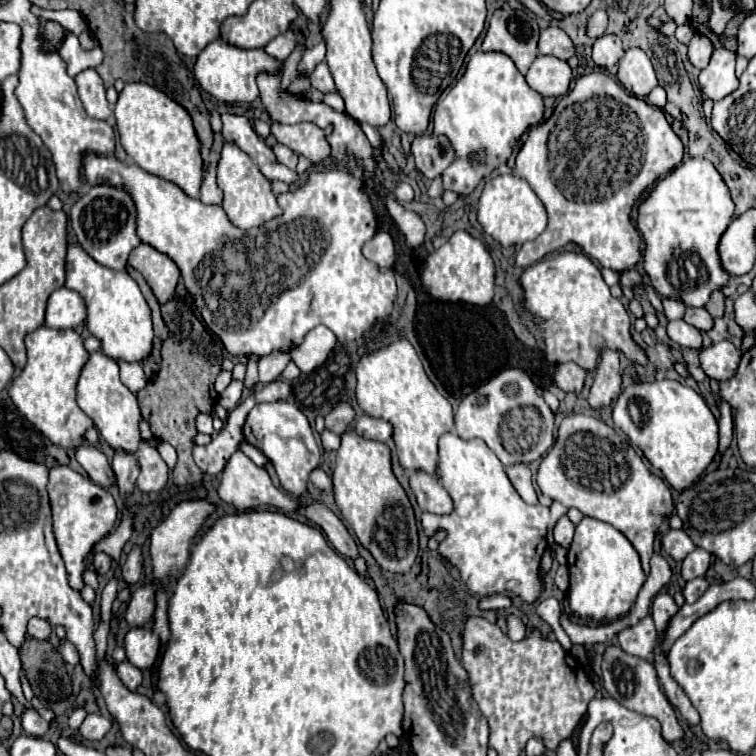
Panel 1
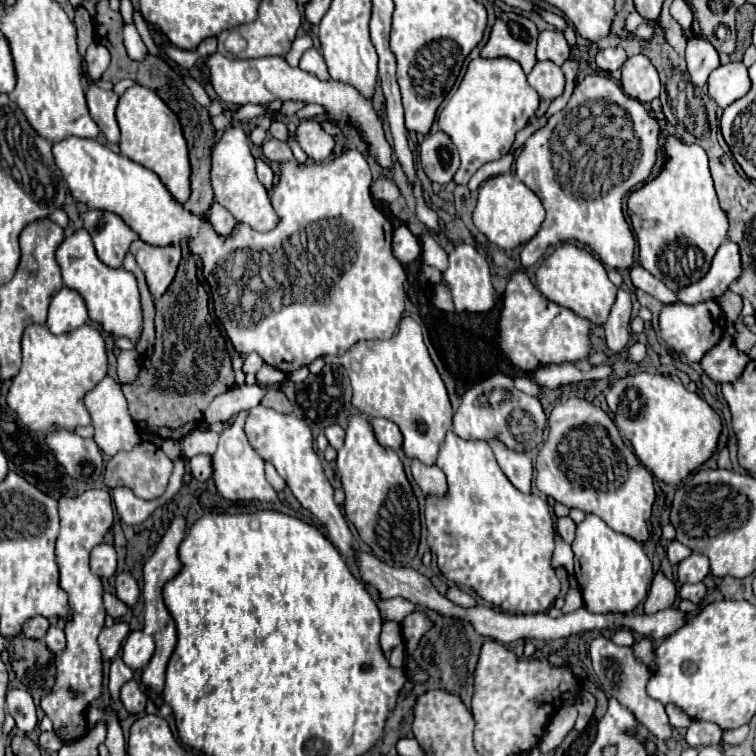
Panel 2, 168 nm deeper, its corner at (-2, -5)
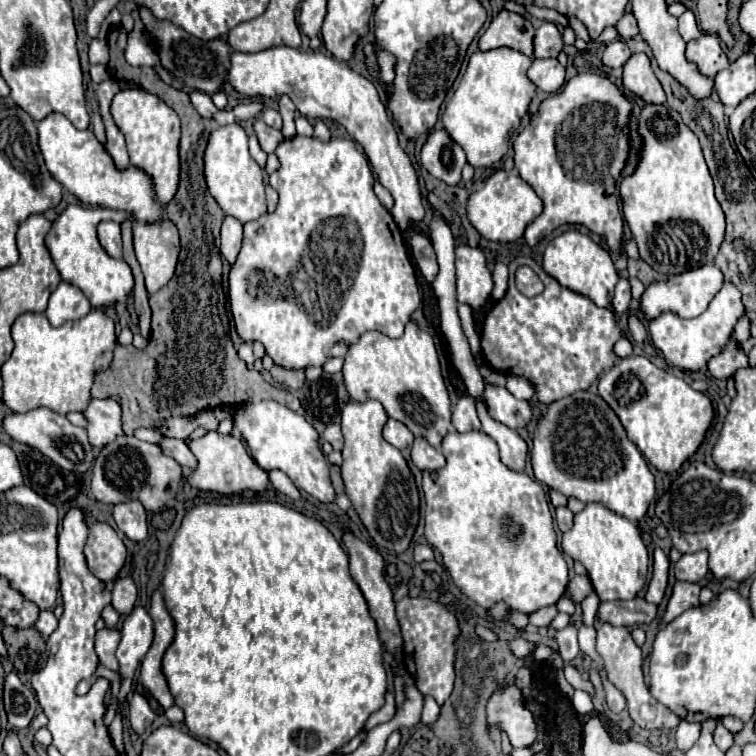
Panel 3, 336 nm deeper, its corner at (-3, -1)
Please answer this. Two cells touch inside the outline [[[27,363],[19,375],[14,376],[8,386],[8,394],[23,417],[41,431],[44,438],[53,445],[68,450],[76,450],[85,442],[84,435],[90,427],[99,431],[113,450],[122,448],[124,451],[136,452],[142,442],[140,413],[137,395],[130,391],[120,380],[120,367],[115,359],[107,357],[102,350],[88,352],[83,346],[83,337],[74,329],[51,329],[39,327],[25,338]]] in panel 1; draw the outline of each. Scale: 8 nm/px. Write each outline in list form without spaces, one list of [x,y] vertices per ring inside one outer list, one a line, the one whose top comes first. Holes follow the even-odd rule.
[[[39,327],[25,338],[27,363],[8,386],[8,394],[23,417],[41,431],[53,445],[76,450],[85,442],[84,435],[94,420],[77,403],[77,381],[88,360],[89,352],[83,346],[83,337],[74,329]]]
[[[102,350],[89,352],[77,381],[77,403],[94,420],[95,429],[113,450],[122,448],[124,451],[136,452],[142,442],[140,413],[137,395],[130,391],[120,380],[120,367],[115,359],[107,357]]]

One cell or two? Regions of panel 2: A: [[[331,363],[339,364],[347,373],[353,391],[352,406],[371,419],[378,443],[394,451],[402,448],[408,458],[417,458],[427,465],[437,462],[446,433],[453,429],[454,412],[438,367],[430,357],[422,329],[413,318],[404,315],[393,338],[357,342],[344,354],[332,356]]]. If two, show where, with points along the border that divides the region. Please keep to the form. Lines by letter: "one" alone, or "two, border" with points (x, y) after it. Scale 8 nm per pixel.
A: two, border (370, 418), (379, 416), (389, 419), (401, 432), (401, 447)

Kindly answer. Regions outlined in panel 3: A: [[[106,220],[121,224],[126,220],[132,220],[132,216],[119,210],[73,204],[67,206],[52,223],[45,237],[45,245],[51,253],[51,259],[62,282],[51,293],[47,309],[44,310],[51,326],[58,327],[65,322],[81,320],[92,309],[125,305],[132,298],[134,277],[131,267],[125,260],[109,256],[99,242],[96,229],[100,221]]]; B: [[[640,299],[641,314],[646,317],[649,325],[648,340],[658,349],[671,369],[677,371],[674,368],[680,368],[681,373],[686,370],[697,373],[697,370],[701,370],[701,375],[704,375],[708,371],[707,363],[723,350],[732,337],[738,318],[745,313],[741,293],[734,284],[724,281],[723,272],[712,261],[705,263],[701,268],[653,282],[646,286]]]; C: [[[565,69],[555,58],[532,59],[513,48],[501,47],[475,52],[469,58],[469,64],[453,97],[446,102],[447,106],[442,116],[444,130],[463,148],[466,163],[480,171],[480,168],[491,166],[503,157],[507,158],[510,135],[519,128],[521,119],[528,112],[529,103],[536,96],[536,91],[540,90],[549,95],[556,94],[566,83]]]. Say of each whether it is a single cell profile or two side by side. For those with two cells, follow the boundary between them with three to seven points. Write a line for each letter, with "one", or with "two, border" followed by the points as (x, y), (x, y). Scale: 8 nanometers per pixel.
A: two, border (62, 281), (68, 281), (75, 285), (92, 308)
B: two, border (724, 281), (700, 314), (687, 318), (673, 311), (663, 311), (648, 321)
C: two, border (533, 59), (526, 70), (526, 76), (538, 89)

